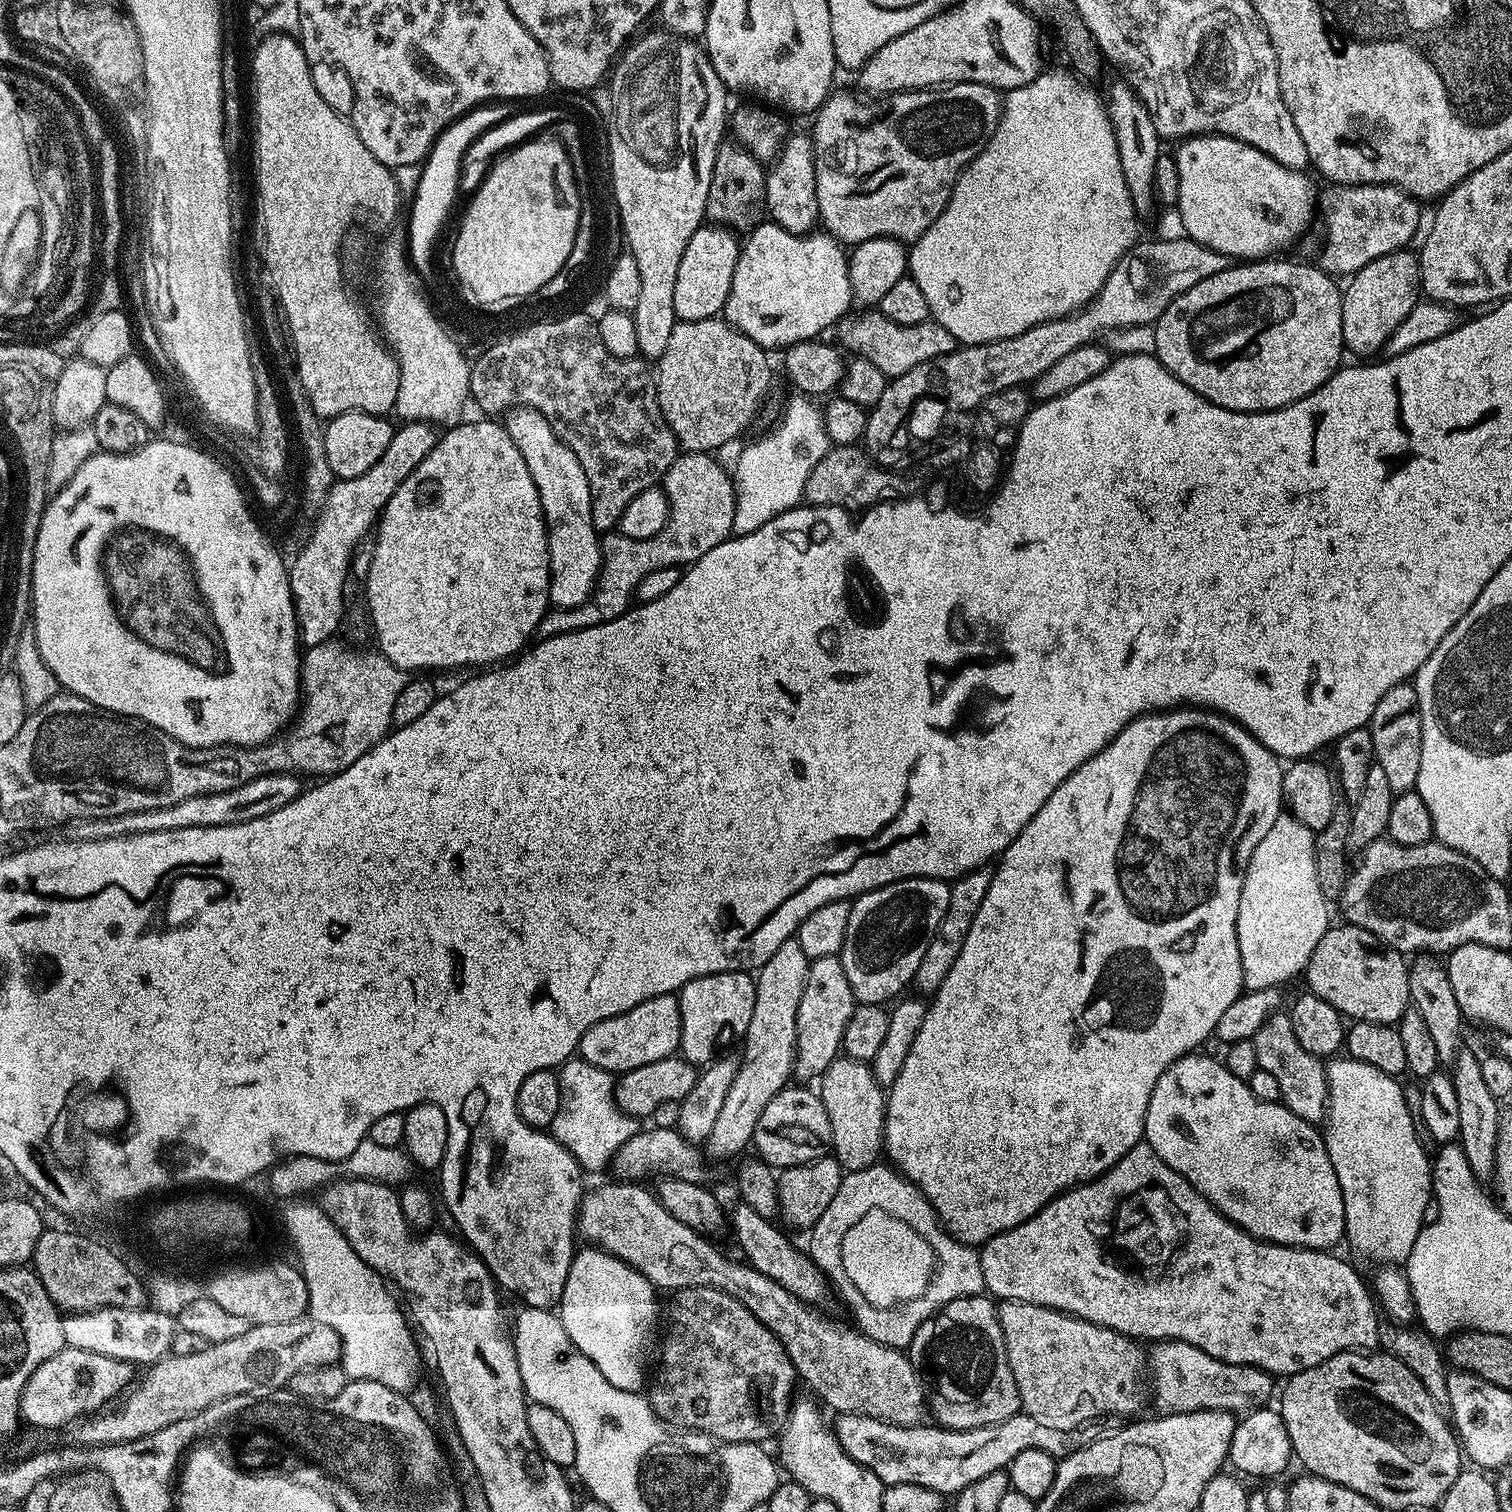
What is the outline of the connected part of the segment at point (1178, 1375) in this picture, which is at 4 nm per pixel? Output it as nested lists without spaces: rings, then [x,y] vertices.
[[[1162,1340],[1153,1343],[1151,1348],[1146,1356],[1146,1376],[1150,1381],[1151,1403],[1156,1403],[1161,1413],[1222,1410],[1247,1414],[1271,1401],[1268,1400],[1274,1383],[1271,1372],[1210,1358],[1206,1350],[1198,1350],[1198,1346],[1190,1346],[1181,1340]]]

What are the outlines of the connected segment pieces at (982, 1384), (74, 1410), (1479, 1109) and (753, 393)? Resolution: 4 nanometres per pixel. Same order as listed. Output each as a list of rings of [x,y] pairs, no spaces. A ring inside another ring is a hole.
[[[991,1295],[960,1297],[949,1302],[926,1322],[922,1322],[910,1345],[910,1359],[921,1369],[928,1368],[929,1374],[936,1379],[936,1389],[933,1392],[931,1389],[930,1392],[930,1412],[931,1415],[932,1412],[936,1415],[935,1423],[941,1428],[970,1430],[978,1426],[990,1426],[1006,1422],[1006,1418],[1021,1411],[1018,1386],[1014,1382],[1014,1374],[1010,1370],[1006,1354],[998,1304]]]
[[[66,1346],[58,1354],[46,1358],[46,1362],[30,1374],[20,1395],[20,1419],[25,1425],[33,1424],[36,1428],[63,1429],[80,1417],[99,1412],[109,1402],[115,1401],[133,1383],[132,1372],[133,1365],[124,1360]]]
[[[1468,1046],[1461,1047],[1456,1061],[1451,1065],[1450,1075],[1454,1094],[1458,1094],[1458,1143],[1466,1154],[1466,1162],[1477,1180],[1488,1182],[1496,1174],[1496,1143],[1498,1142],[1498,1122],[1502,1111],[1501,1101],[1490,1094],[1486,1082],[1482,1082],[1481,1057],[1475,1056]]]
[[[723,318],[710,320],[681,320],[670,334],[662,358],[655,361],[654,379],[658,406],[676,435],[676,443],[684,452],[715,453],[715,448],[728,444],[739,432],[748,428],[756,416],[768,387],[772,384],[772,368],[768,365],[769,353],[759,348],[746,334],[732,327]]]

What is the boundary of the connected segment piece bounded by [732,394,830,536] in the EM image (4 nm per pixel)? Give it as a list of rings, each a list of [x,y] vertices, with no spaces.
[[[792,394],[780,421],[765,436],[750,441],[736,460],[733,533],[737,536],[750,534],[775,516],[797,507],[804,500],[810,472],[822,462],[829,447],[823,407],[811,396]]]

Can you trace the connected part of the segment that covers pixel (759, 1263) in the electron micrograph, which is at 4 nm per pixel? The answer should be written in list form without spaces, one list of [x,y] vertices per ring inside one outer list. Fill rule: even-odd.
[[[742,1202],[737,1203],[737,1208],[730,1212],[730,1228],[732,1224],[732,1232],[736,1235],[736,1244],[744,1251],[743,1259],[762,1274],[774,1278],[774,1282],[778,1282],[786,1290],[790,1290],[790,1294],[794,1294],[804,1303],[820,1306],[820,1303],[827,1298],[828,1292],[830,1296],[828,1277],[814,1263],[807,1251],[799,1252],[788,1241],[783,1227],[775,1228],[772,1223],[773,1221],[769,1217],[758,1214],[758,1210],[750,1210],[750,1206],[746,1206]]]

